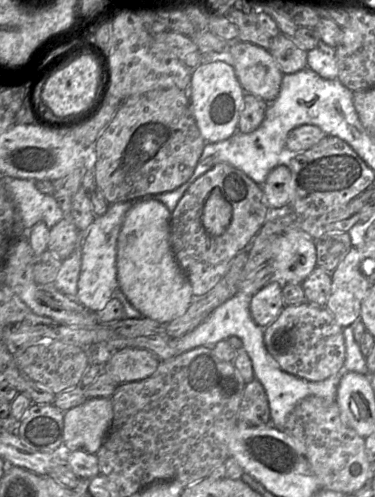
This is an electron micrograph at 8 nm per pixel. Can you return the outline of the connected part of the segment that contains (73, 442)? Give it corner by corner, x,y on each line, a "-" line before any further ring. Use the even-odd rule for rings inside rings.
88,398
64,412
63,448
96,454
113,420
111,398

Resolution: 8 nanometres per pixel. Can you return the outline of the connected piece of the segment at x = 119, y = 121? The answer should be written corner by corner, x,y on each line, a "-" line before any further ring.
156,89
124,100
95,143
95,176
109,204
177,189
192,176
206,141
193,116
189,90

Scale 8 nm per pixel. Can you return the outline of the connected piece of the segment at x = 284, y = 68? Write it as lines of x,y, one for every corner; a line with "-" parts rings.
282,33
271,39
269,51
283,74
295,73
307,67
307,51

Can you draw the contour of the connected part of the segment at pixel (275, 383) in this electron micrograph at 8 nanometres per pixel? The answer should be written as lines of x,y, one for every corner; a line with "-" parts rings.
238,291
233,297
213,310
210,315
195,329
176,339
178,354
193,348
213,346
230,336
237,336
242,340
243,349
249,355
255,378
263,385
269,402
271,425
285,429
287,419
296,405
307,396
318,396
330,402
335,402
341,373
334,374
324,380
309,381
284,371
274,357
268,352
264,342
264,328
257,325
250,313
252,296

